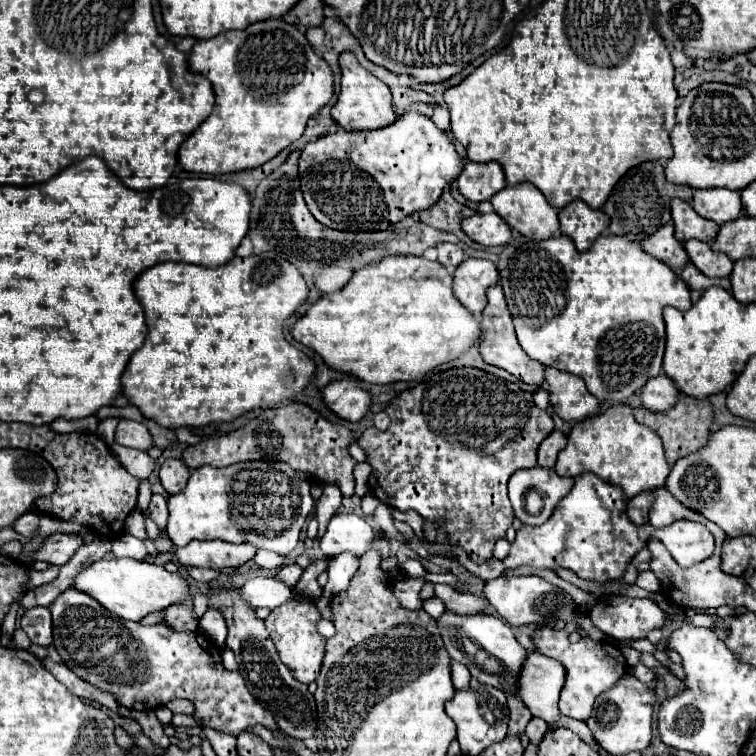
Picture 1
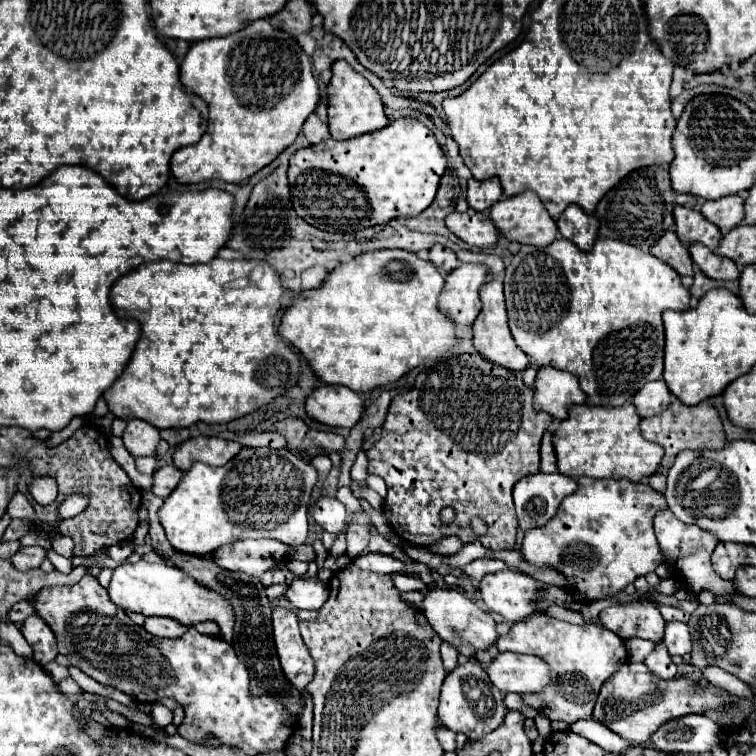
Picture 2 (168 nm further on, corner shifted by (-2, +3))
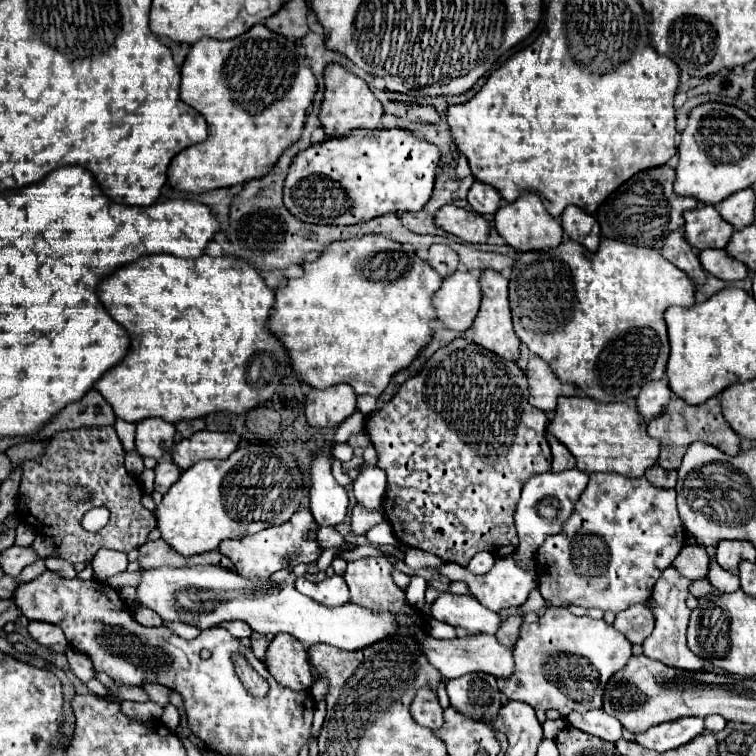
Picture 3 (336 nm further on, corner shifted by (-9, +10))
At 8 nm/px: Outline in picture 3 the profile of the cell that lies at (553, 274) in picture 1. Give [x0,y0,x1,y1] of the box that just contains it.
[509,238,695,402]

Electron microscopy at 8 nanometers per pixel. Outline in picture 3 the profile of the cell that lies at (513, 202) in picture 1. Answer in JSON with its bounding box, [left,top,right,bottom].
[495,194,563,252]

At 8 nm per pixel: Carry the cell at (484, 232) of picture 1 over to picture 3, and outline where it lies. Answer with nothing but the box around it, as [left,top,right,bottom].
[435,206,491,244]

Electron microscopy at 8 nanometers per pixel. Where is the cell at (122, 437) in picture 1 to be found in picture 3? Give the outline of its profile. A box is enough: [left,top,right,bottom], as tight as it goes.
[135,418,175,458]

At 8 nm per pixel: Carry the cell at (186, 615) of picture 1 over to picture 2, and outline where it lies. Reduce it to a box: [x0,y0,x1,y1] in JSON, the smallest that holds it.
[142,617,186,639]

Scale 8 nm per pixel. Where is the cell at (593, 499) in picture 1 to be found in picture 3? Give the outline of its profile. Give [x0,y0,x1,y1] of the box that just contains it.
[535,474,685,612]

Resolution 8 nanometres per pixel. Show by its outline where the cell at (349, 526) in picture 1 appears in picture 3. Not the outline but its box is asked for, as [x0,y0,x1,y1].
[309,444,353,526]

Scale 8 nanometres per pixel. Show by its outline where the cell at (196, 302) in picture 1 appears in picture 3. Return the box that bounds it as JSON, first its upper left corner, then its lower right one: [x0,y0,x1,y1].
[95,254,291,424]

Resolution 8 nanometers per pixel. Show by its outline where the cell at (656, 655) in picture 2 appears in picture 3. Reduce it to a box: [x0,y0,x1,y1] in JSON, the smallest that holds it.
[643,566,711,670]

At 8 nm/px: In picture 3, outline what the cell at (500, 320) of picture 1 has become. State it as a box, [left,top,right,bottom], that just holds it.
[473,270,521,360]

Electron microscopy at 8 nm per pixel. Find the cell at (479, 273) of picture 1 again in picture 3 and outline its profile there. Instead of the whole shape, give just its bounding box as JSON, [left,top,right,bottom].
[433,268,481,330]

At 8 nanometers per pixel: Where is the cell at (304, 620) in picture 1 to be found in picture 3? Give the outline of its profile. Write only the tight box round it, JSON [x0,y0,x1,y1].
[265,634,313,692]

